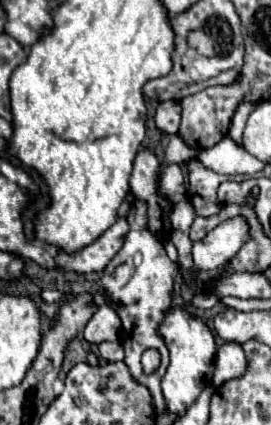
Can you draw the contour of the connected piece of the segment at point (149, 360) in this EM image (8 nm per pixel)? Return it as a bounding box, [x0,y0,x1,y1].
[142,348,160,374]

